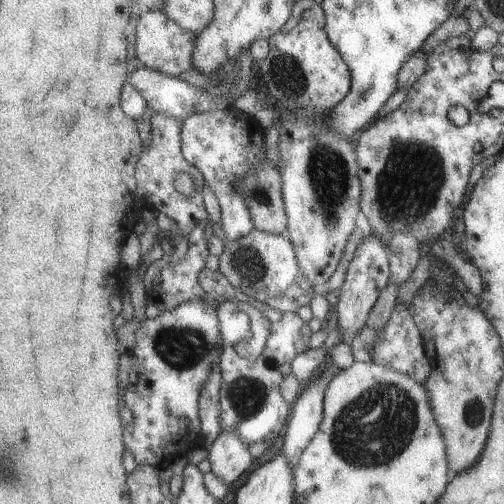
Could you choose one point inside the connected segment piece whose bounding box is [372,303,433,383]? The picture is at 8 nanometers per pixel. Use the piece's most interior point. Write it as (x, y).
(403, 350)

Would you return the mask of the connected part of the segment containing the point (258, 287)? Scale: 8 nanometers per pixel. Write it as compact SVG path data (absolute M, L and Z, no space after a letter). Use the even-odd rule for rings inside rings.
M255 228L247 236L227 241L219 263L219 270L237 291L274 309L297 312L299 308L309 305L317 293L314 285L303 274L298 263L295 245L287 236Z

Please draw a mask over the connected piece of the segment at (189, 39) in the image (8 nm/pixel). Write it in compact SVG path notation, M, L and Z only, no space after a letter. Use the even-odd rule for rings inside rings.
M141 9L136 11L136 52L140 65L167 75L177 76L179 72L193 70L193 53L199 34L184 29L163 11Z

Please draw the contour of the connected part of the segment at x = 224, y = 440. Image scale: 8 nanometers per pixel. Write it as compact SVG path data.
M223 430L210 446L207 460L213 474L230 486L243 472L251 469L253 458L237 433Z

